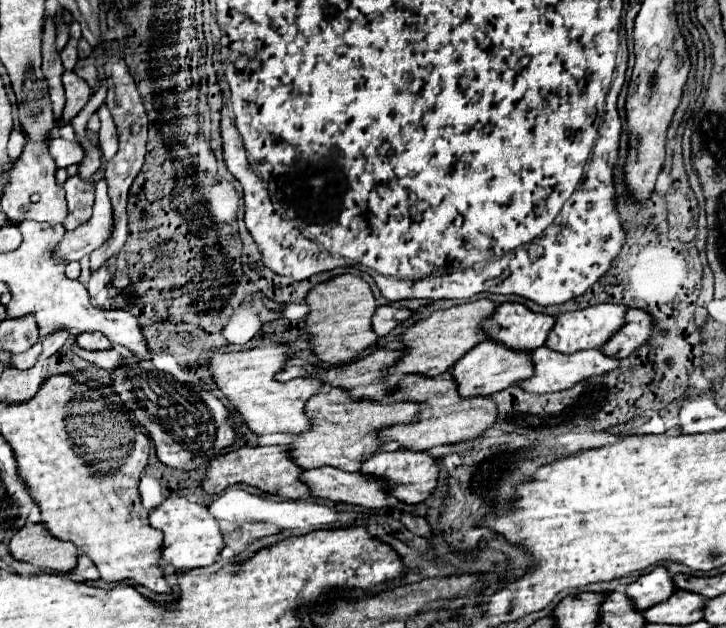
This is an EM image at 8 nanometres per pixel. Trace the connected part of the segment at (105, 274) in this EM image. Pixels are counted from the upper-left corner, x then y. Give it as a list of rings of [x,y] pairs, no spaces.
[[[107,262],[99,268],[99,270],[95,270],[93,274],[91,274],[91,280],[89,280],[89,284],[87,284],[87,290],[91,296],[97,296],[107,284],[109,284],[109,268],[107,268]]]

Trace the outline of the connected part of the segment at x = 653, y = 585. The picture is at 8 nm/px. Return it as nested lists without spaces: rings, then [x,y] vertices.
[[[657,566],[651,572],[639,576],[635,582],[627,584],[627,590],[625,590],[627,598],[635,602],[635,608],[641,608],[641,610],[647,610],[667,600],[671,592],[675,592],[675,586],[671,582],[671,574],[663,566]]]

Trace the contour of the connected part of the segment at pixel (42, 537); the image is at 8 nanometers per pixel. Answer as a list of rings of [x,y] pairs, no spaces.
[[[25,524],[9,544],[13,558],[39,566],[41,570],[71,572],[77,566],[79,548],[71,542],[57,540],[43,524]]]

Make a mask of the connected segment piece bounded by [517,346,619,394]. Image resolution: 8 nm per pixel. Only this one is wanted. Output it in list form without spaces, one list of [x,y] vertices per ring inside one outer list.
[[[545,346],[531,352],[531,362],[535,364],[533,376],[529,380],[521,380],[517,386],[523,388],[525,392],[533,392],[533,394],[561,392],[561,390],[567,390],[567,388],[575,386],[577,382],[581,382],[581,380],[585,380],[589,376],[607,374],[609,370],[619,366],[619,360],[609,358],[609,356],[601,354],[599,350],[587,350],[587,352],[575,352],[575,354],[559,354],[559,352],[549,350]]]

